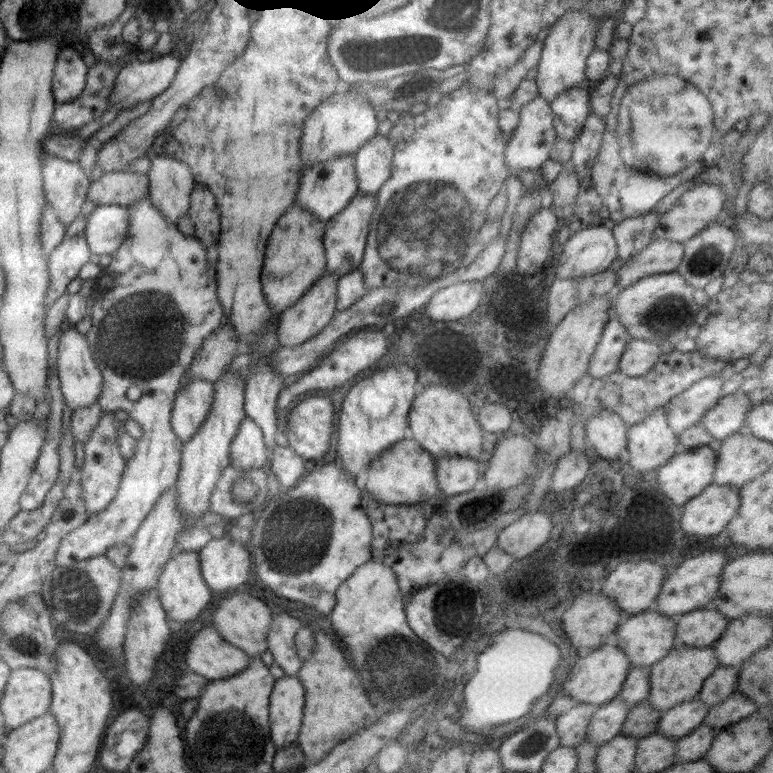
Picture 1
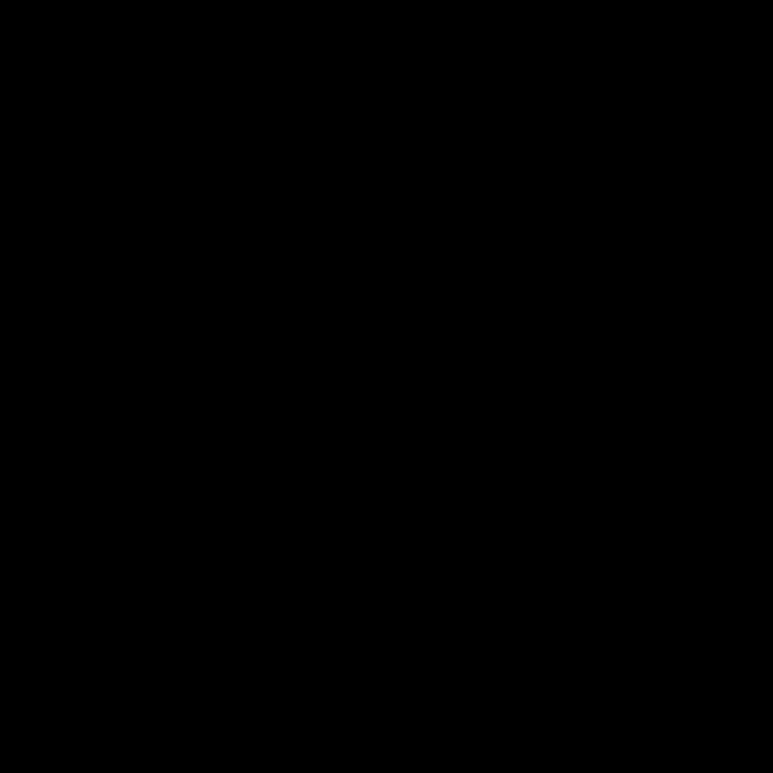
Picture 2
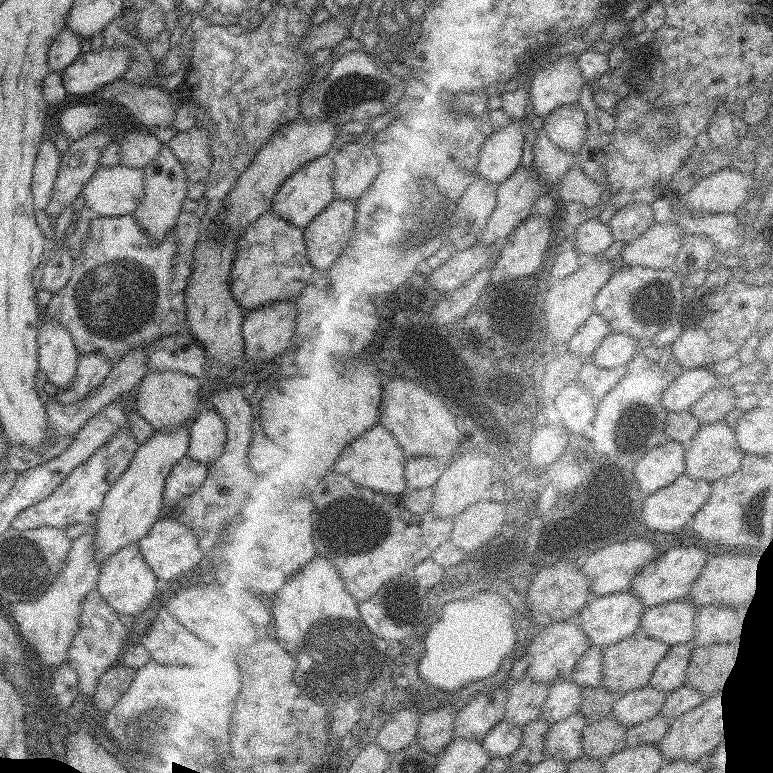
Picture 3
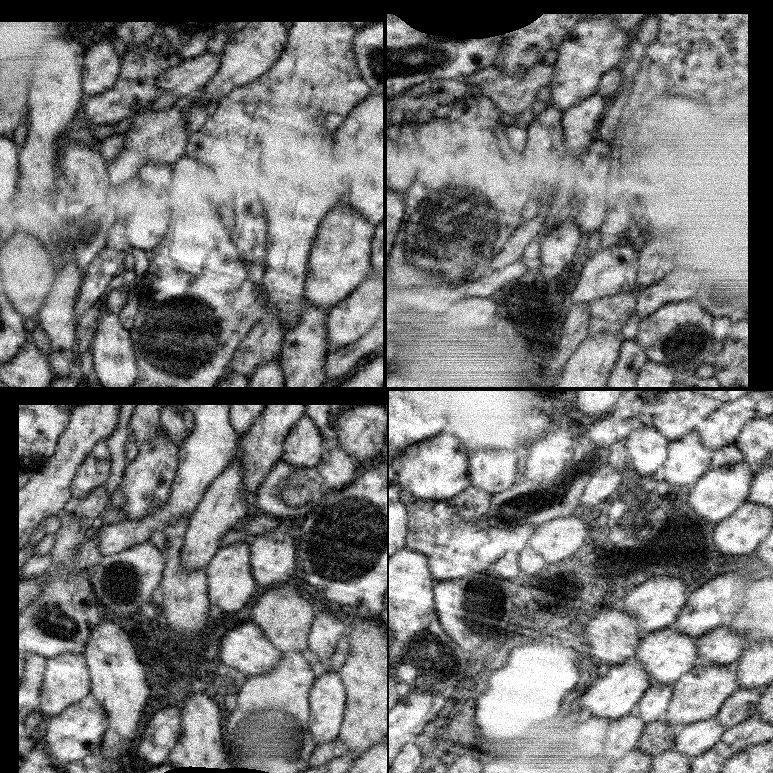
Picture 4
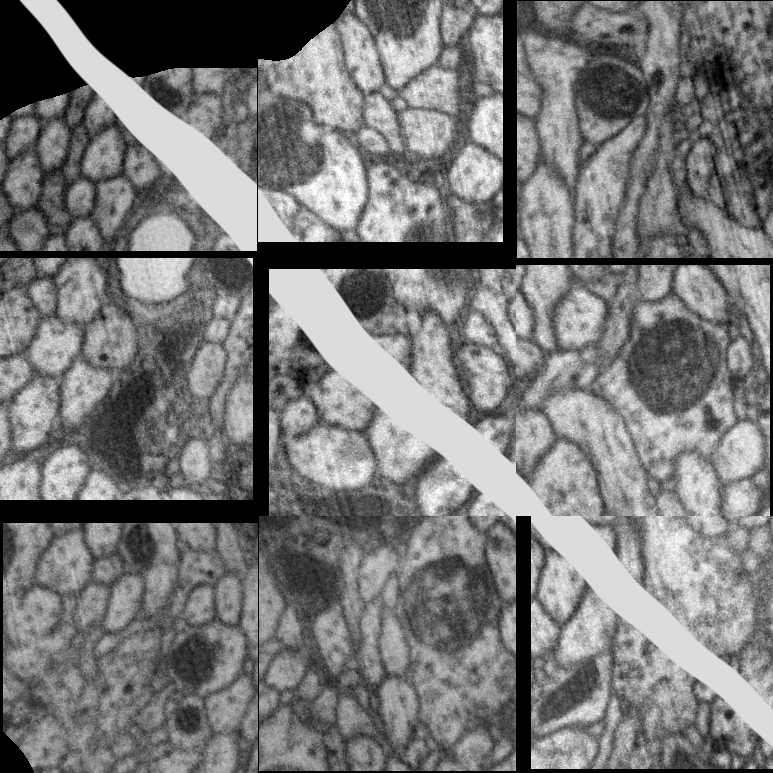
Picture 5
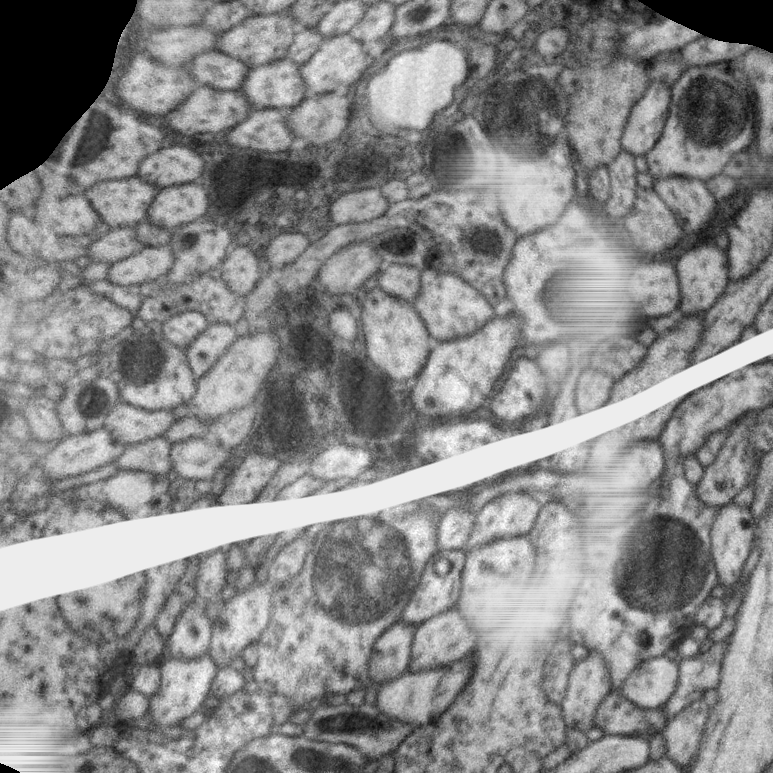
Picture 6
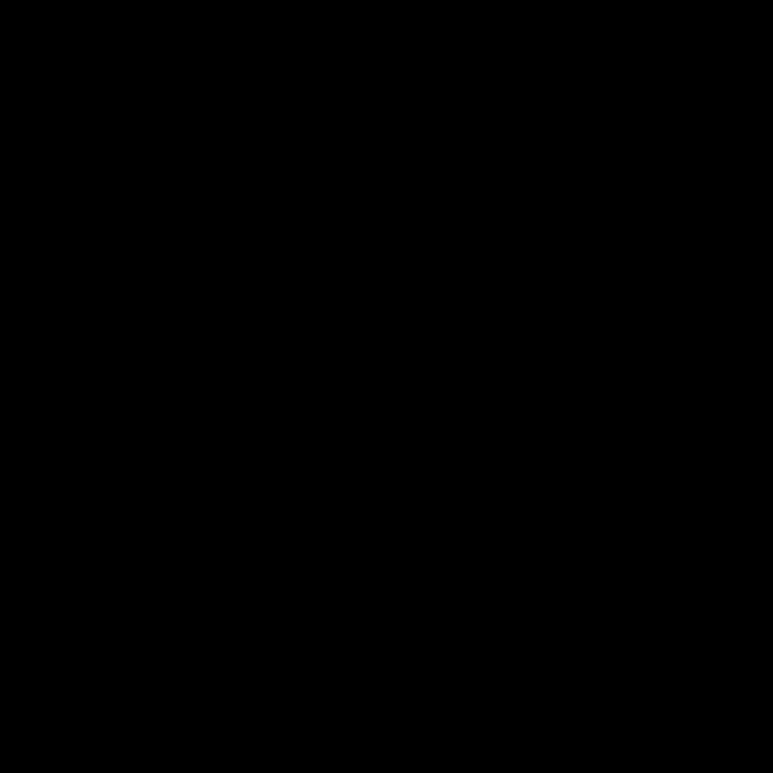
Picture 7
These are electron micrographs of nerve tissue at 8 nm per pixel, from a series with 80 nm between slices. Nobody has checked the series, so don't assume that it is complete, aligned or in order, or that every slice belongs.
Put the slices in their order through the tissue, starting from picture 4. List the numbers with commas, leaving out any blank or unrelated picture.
4, 1, 6, 5, 3

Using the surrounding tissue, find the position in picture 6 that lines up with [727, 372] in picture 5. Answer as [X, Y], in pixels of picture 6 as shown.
[691, 613]

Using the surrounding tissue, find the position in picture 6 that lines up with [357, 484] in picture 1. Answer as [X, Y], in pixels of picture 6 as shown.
[499, 320]

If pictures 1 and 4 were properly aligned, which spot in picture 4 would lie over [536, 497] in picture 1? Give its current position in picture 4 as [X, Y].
[571, 502]

